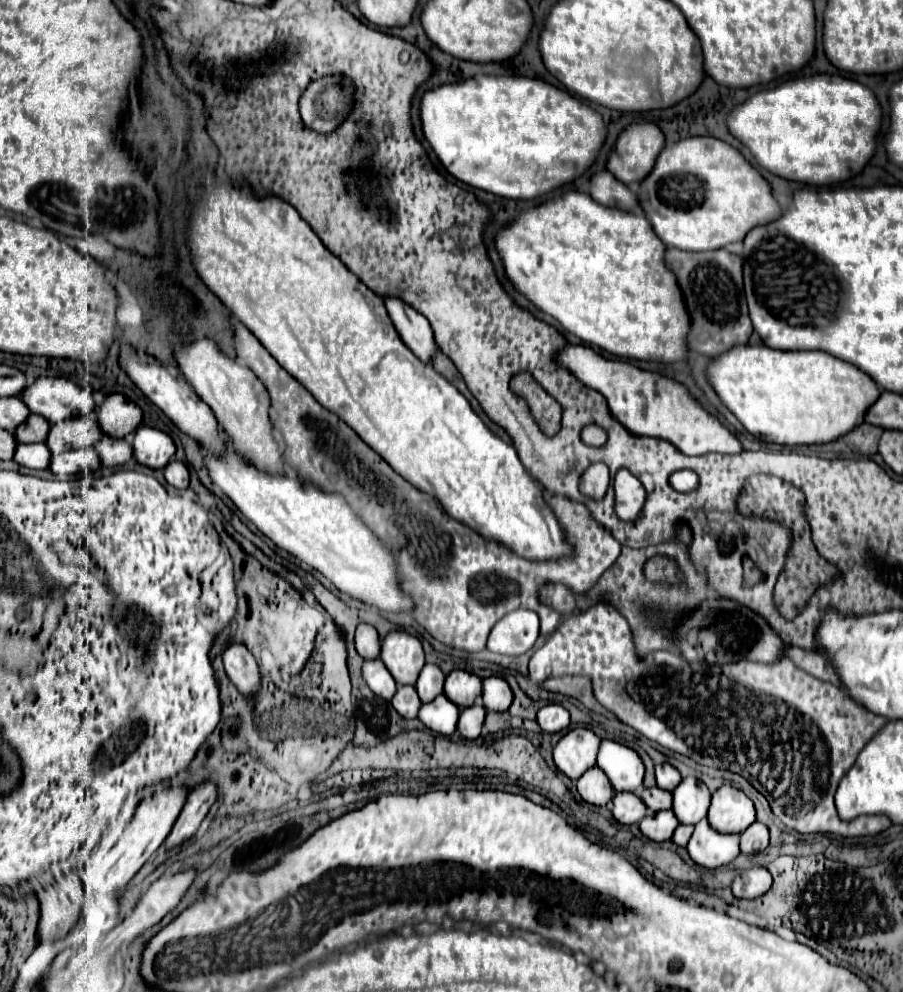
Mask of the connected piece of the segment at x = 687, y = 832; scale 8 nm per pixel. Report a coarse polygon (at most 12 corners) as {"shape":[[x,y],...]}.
{"shape":[[678,825],[672,841],[686,847],[692,831],[692,825]]}

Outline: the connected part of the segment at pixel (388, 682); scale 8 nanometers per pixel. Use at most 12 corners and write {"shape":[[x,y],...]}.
{"shape":[[380,659],[364,661],[366,685],[390,701],[396,681]]}

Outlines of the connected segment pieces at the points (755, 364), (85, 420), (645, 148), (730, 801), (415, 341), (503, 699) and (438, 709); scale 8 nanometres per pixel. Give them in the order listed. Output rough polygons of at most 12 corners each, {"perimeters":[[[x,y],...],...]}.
{"perimeters":[[[736,345],[706,379],[748,433],[834,441],[878,397],[824,351]],[[94,415],[54,423],[52,453],[92,447],[102,437]],[[654,123],[620,131],[606,169],[622,183],[650,173],[664,135]],[[740,789],[712,793],[708,821],[716,831],[742,833],[756,821]],[[382,295],[400,339],[428,363],[436,351],[428,319]],[[504,679],[482,681],[488,711],[508,711],[512,689]],[[438,695],[418,719],[438,735],[456,731],[458,707]]]}

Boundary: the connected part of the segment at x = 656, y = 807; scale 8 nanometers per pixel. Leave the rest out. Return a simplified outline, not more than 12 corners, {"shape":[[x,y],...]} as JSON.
{"shape":[[650,787],[640,799],[650,811],[672,809],[672,793]]}

